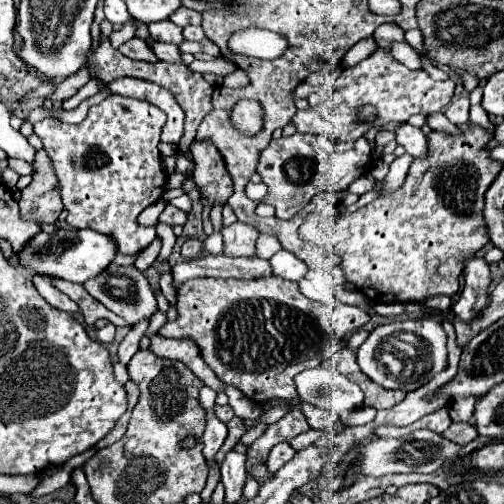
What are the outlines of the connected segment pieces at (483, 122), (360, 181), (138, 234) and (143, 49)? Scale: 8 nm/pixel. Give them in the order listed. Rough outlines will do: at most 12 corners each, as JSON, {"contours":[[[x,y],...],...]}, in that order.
{"contours":[[[475,89],[469,109],[469,121],[483,127],[487,133],[495,131],[489,115],[481,107],[483,89]],[[371,173],[361,176],[348,191],[362,195],[371,190],[374,182]],[[111,95],[79,125],[33,131],[67,223],[155,239],[139,225],[165,193],[153,103]],[[139,37],[121,45],[125,57],[157,61],[149,45]]]}

